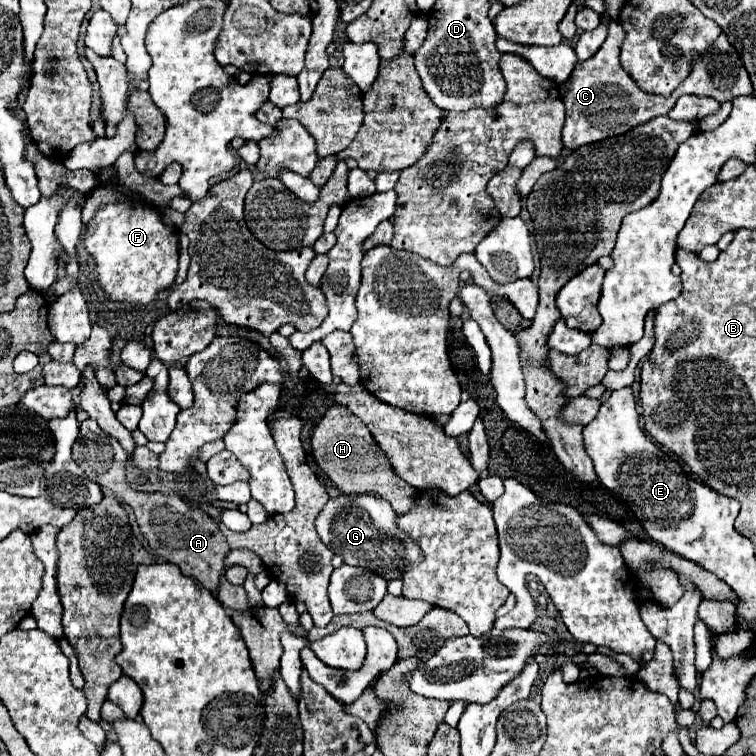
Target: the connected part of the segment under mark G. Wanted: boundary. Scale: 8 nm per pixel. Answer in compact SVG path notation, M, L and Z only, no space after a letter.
M341 494L325 504L323 512L319 512L315 520L315 526L323 544L333 554L339 554L345 564L369 568L389 582L401 578L409 564L421 560L421 548L417 548L417 544L413 544L413 540L409 540L401 528L397 528L397 520L399 514L393 512L391 504L379 496Z

